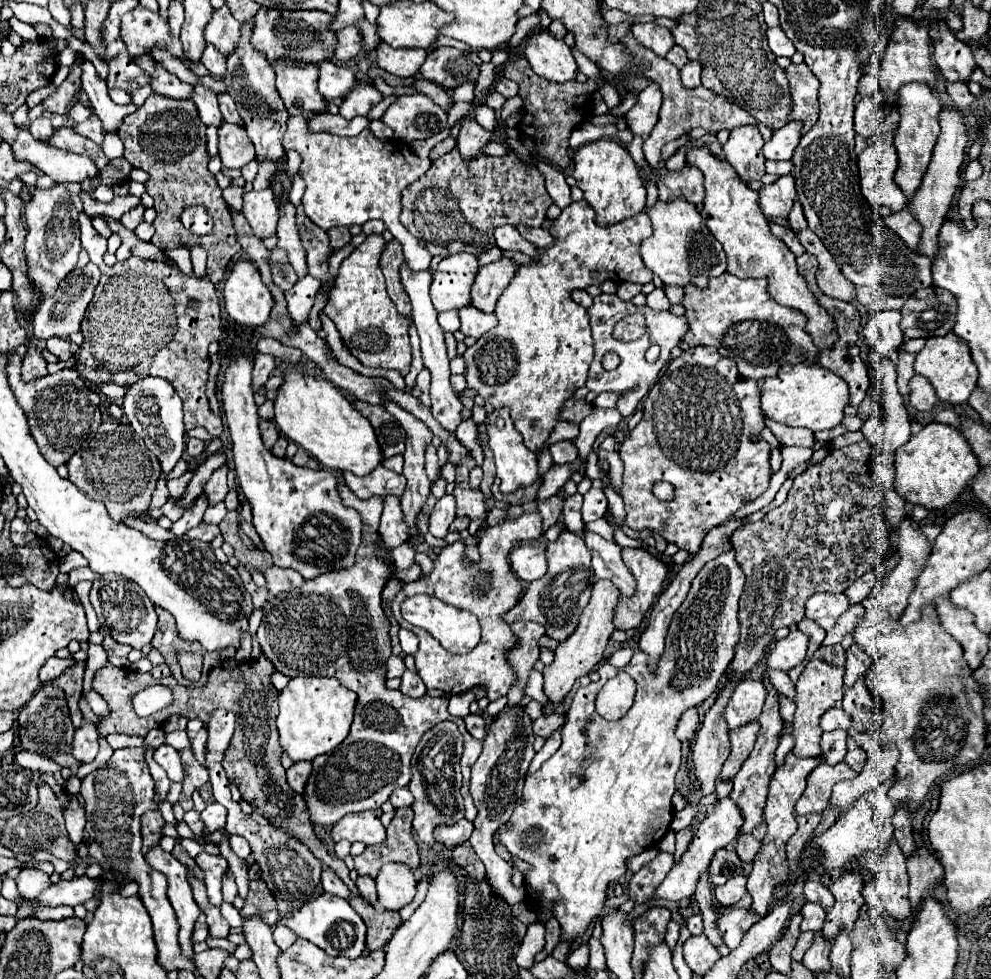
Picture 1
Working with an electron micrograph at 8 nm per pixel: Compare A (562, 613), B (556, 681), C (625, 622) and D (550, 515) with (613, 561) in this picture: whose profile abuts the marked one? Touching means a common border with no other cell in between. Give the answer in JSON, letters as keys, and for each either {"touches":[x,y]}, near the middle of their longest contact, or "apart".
{"A":{"touches":[590,555]},"B":{"touches":[610,581]},"C":{"touches":[630,573]},"D":"apart"}

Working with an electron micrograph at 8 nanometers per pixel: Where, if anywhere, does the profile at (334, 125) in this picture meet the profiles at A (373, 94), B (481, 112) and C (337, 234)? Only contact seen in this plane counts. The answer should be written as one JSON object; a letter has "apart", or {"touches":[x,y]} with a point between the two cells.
{"A":{"touches":[351,118]},"B":"apart","C":"apart"}

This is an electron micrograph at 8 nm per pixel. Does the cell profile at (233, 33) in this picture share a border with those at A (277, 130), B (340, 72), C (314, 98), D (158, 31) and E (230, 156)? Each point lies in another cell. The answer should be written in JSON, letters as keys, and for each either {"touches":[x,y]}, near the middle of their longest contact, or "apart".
{"A":{"touches":[239,41]},"B":"apart","C":"apart","D":"apart","E":"apart"}

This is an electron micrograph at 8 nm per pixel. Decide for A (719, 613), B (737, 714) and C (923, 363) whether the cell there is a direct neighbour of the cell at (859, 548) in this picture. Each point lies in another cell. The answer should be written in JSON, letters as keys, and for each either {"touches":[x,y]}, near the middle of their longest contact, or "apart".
{"A":{"touches":[737,608]},"B":{"touches":[728,702]},"C":"apart"}

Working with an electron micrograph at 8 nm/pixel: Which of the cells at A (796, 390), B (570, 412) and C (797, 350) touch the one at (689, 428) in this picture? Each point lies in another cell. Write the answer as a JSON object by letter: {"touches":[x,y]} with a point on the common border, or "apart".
{"A":{"touches":[759,397]},"B":"apart","C":{"touches":[726,357]}}

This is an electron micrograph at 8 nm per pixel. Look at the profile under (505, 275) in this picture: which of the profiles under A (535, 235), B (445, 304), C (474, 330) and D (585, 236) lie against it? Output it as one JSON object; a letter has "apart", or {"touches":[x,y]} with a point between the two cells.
{"A":"apart","B":{"touches":[472,285]},"C":{"touches":[482,310]},"D":{"touches":[505,289]}}

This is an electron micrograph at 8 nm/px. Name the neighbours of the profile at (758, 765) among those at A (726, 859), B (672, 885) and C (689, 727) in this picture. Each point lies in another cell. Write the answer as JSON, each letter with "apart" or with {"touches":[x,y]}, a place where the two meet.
{"A":"apart","B":{"touches":[740,814]},"C":"apart"}

